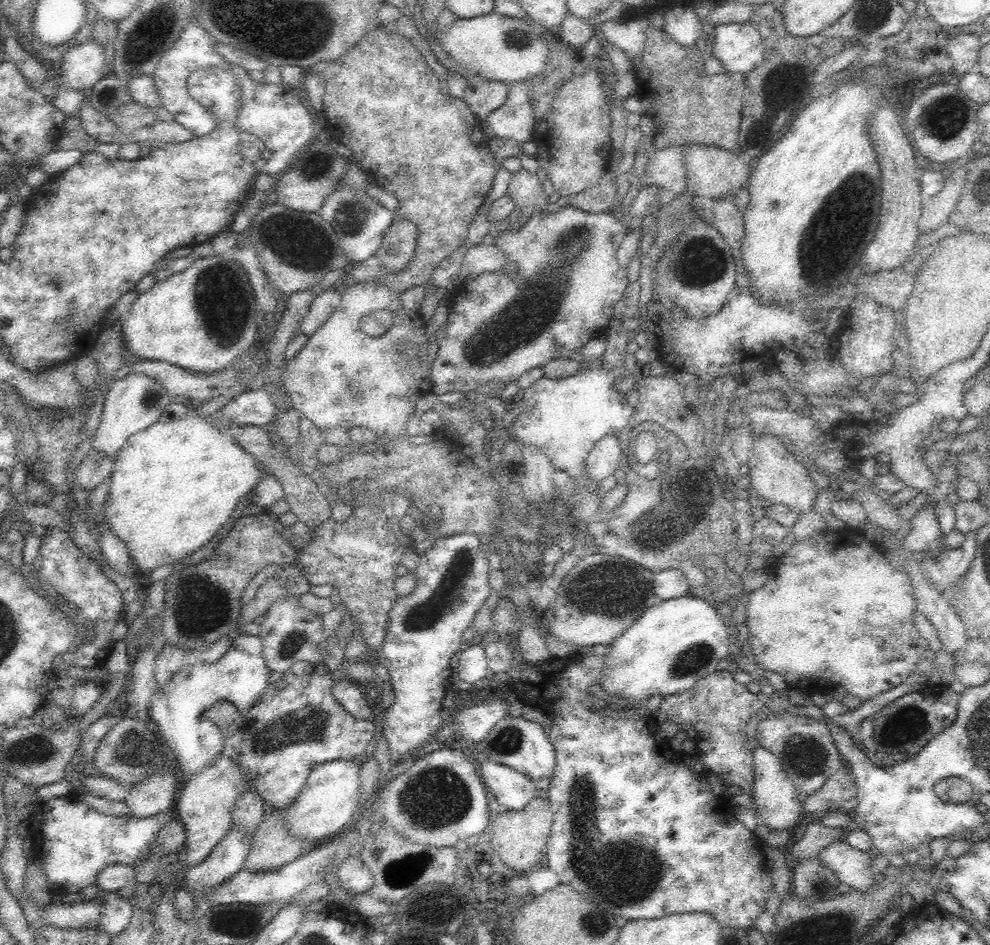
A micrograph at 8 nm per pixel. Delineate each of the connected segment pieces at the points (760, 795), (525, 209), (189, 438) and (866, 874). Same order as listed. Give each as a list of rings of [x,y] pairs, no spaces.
[[[761,746],[756,747],[753,752],[753,785],[751,796],[754,799],[756,811],[753,811],[758,823],[765,824],[772,830],[790,830],[800,820],[803,813],[802,803],[797,800],[797,788],[786,774],[779,758]]]
[[[524,168],[512,174],[507,195],[514,200],[516,216],[522,223],[525,223],[530,216],[546,210],[546,204],[553,200],[542,189],[537,174],[531,174]]]
[[[195,412],[186,414],[184,418],[172,421],[158,421],[146,430],[133,434],[126,441],[126,446],[122,447],[122,450],[116,454],[114,459],[115,465],[111,473],[109,495],[103,505],[103,510],[106,514],[106,519],[108,519],[110,531],[128,548],[129,554],[132,556],[133,562],[136,562],[138,570],[142,569],[143,571],[154,571],[161,567],[172,568],[175,564],[178,564],[178,560],[192,555],[192,552],[196,552],[198,548],[202,549],[207,545],[212,545],[219,538],[218,532],[230,521],[238,502],[243,496],[251,493],[263,473],[263,469],[257,464],[253,455],[245,451],[241,446],[238,446],[231,438],[224,438],[222,432],[212,422],[212,418],[204,418],[199,414],[195,414]]]
[[[843,839],[832,841],[828,846],[824,846],[824,850],[818,852],[818,859],[827,866],[828,869],[834,871],[842,884],[849,884],[851,888],[856,890],[868,890],[868,886],[872,886],[881,877],[872,870],[872,858],[866,854],[866,851],[858,850],[850,846]]]

